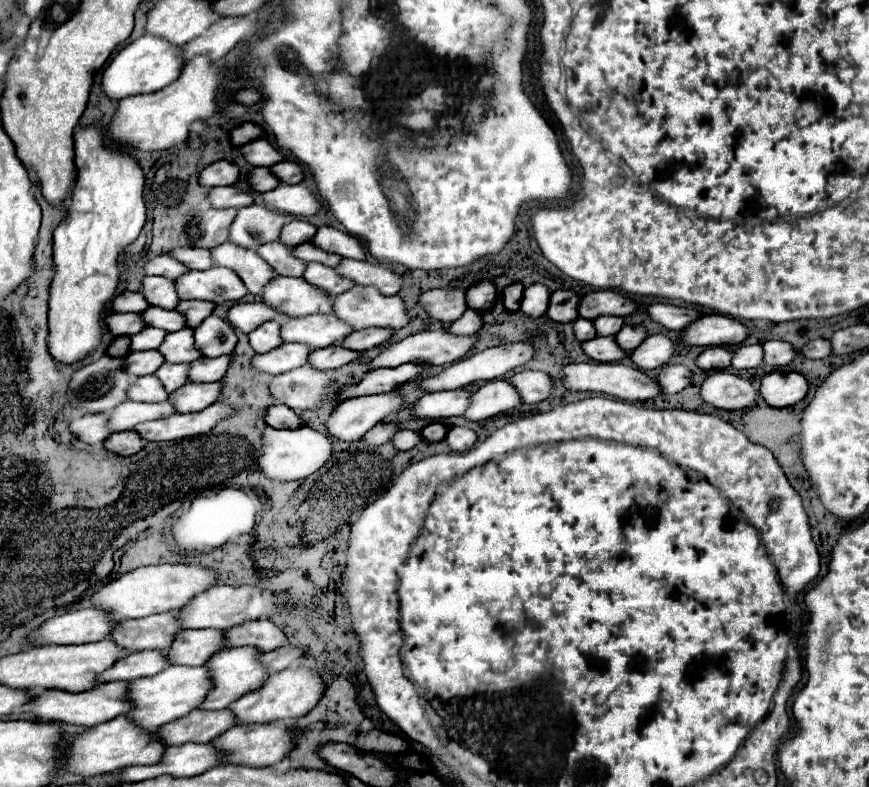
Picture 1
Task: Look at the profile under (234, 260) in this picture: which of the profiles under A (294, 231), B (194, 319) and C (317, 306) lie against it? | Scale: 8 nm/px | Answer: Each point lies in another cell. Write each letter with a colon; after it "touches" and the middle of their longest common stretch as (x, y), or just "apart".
A: apart
B: apart
C: touches (265, 284)

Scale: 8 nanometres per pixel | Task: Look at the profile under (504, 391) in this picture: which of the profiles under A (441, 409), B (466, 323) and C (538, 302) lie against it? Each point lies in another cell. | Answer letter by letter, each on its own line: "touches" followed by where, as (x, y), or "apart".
A: touches (468, 404)
B: apart
C: apart

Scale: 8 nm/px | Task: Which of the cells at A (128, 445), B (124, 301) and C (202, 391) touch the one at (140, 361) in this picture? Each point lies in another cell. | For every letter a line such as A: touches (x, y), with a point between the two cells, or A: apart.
A: apart
B: apart
C: apart

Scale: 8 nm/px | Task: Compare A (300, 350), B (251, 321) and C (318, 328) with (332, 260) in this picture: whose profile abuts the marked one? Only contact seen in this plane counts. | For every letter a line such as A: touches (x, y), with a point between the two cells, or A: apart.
A: apart
B: apart
C: apart

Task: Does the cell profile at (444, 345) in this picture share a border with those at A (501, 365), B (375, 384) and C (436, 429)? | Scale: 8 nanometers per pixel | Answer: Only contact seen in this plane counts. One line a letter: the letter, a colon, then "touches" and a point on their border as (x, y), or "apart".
A: touches (454, 361)
B: touches (398, 365)
C: apart

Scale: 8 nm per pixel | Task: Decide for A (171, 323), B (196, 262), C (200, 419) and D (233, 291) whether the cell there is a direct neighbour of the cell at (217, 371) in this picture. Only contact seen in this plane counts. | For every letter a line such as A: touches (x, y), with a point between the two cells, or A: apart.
A: apart
B: apart
C: apart
D: apart

